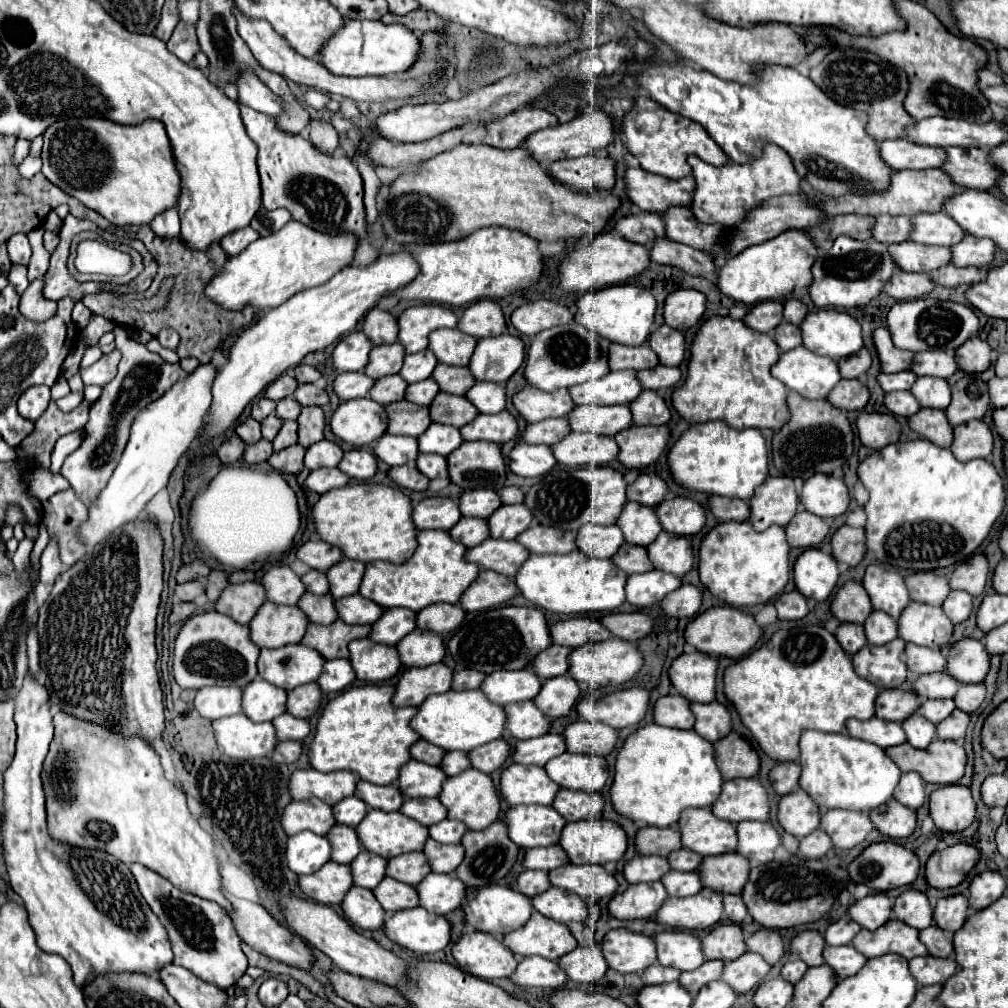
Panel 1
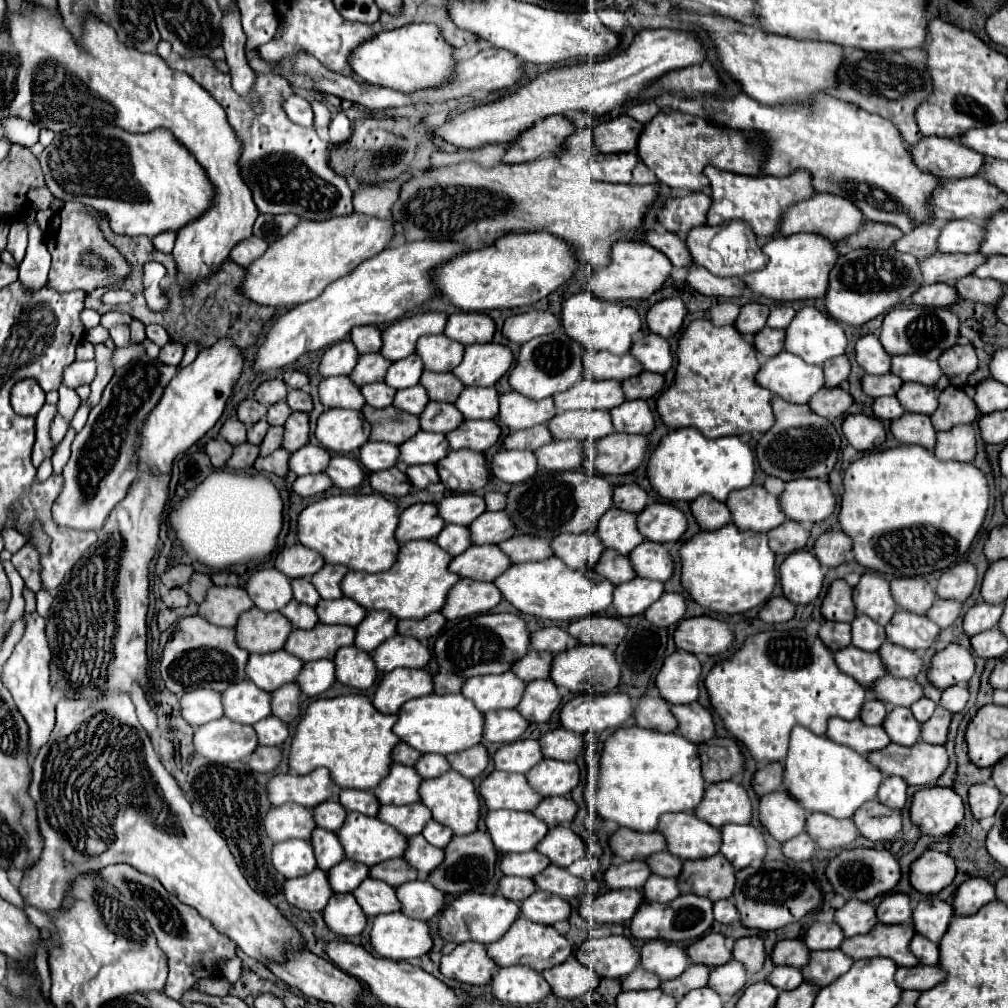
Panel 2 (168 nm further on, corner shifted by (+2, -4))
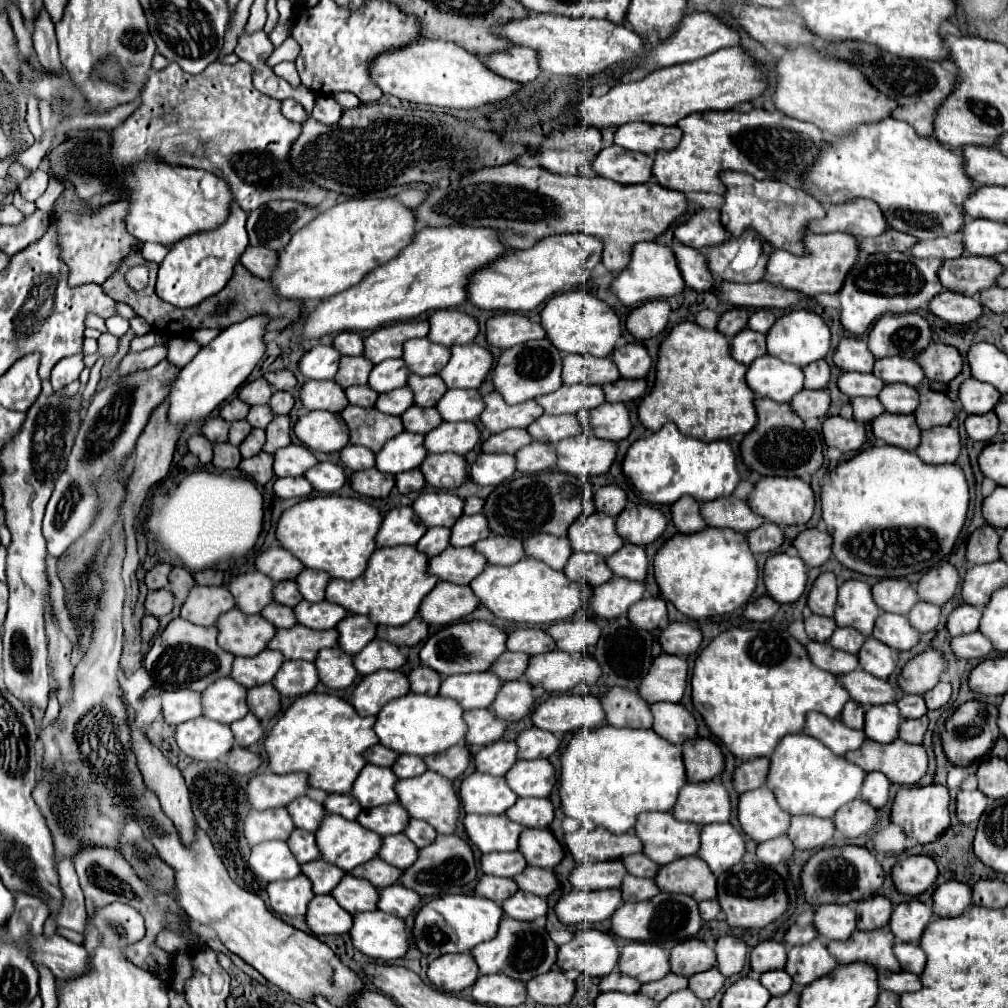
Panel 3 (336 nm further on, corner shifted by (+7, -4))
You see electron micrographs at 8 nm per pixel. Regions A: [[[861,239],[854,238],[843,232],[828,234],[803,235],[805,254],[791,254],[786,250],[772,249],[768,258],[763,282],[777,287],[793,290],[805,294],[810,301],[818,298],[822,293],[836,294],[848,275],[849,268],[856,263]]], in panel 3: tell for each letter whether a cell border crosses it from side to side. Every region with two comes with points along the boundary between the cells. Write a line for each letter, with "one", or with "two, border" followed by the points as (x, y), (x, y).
A: one

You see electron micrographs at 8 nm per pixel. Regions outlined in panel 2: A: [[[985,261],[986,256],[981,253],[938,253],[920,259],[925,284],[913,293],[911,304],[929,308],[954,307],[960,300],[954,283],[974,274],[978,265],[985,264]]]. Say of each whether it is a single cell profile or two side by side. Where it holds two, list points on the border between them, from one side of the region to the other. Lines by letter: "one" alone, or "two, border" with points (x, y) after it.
A: two, border (925, 284), (943, 282), (953, 285)

